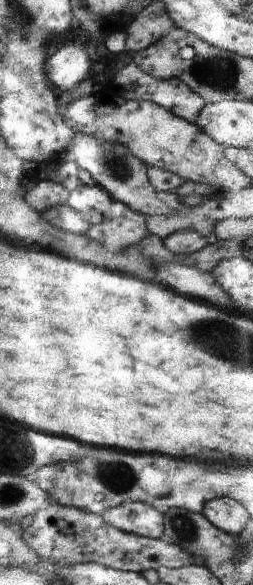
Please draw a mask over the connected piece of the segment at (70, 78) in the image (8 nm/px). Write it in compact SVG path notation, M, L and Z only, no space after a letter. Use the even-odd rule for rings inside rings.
M79 45L67 46L51 56L51 60L47 62L47 72L57 86L61 86L63 90L71 90L91 76L93 62L85 48L79 48Z

